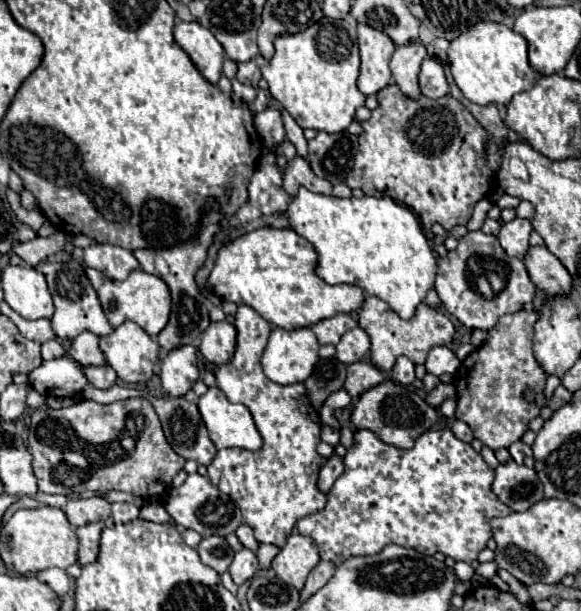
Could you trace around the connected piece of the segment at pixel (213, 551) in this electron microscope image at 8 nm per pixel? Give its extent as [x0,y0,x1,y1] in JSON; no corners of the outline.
[198,536,234,574]

